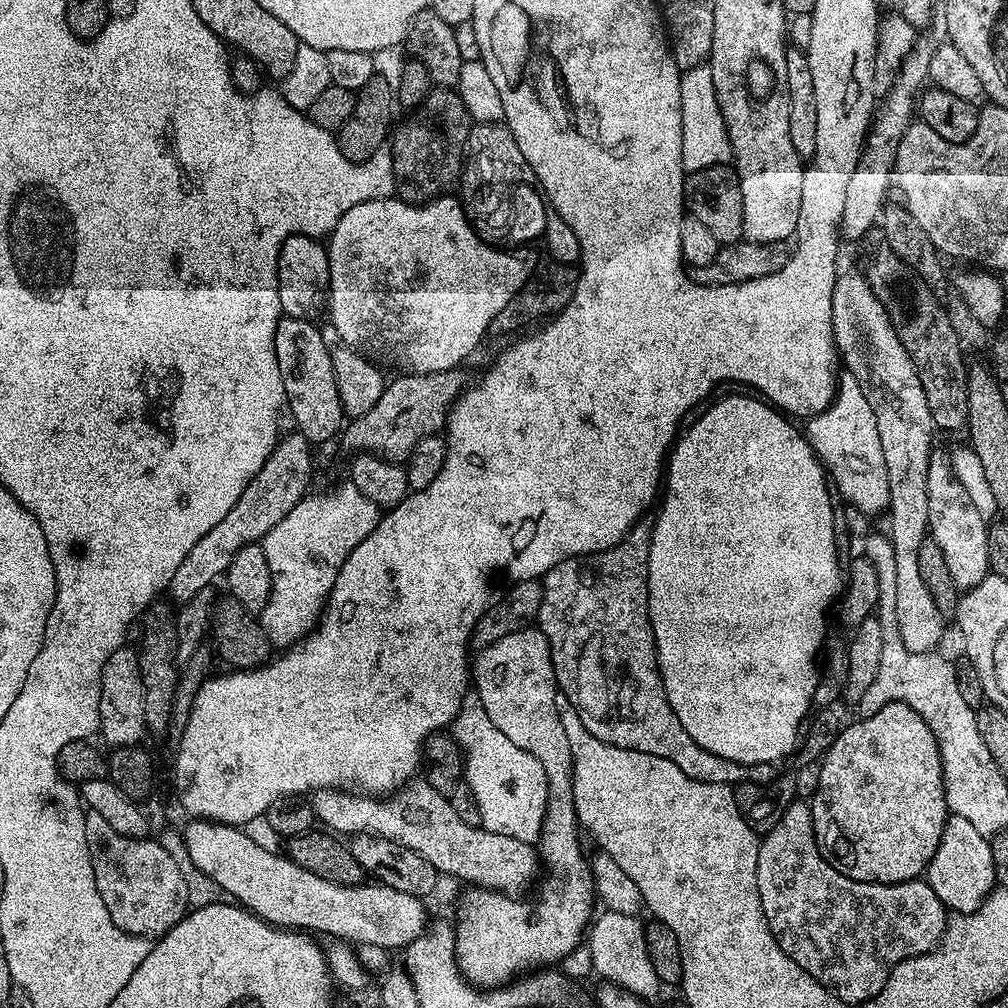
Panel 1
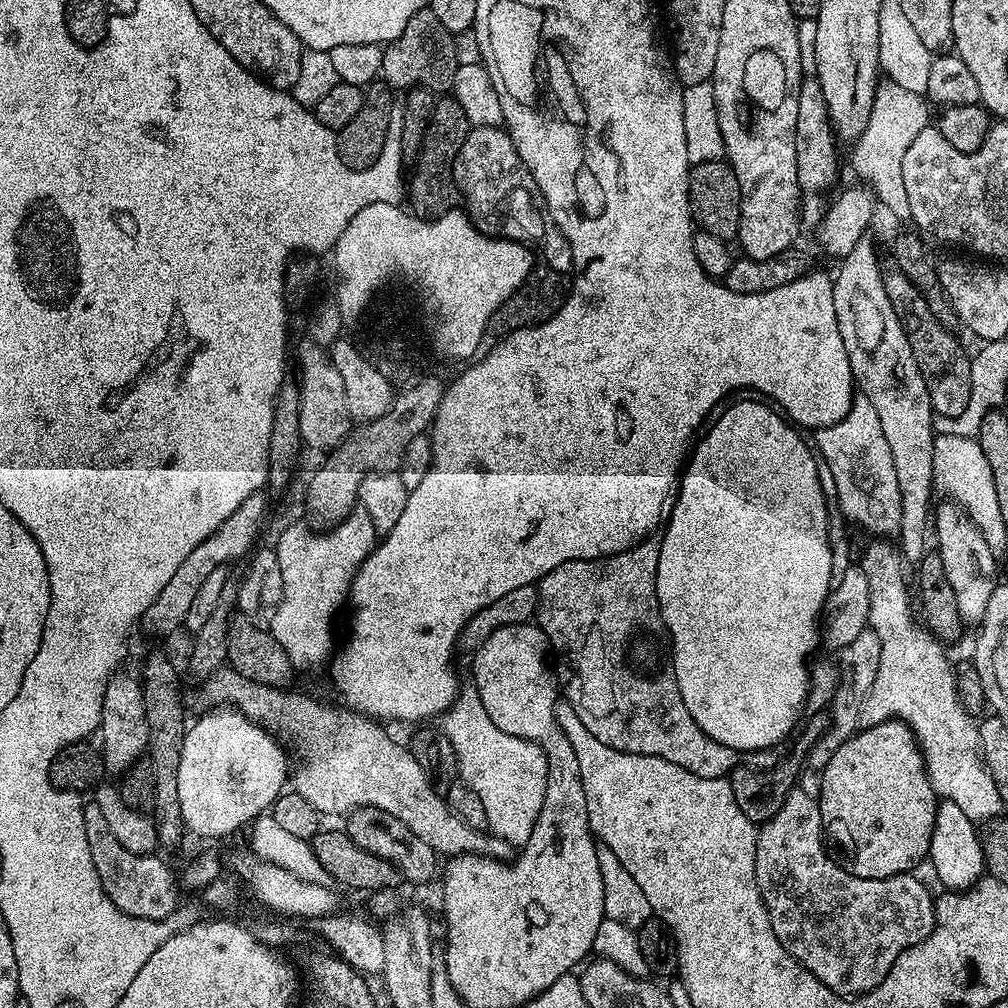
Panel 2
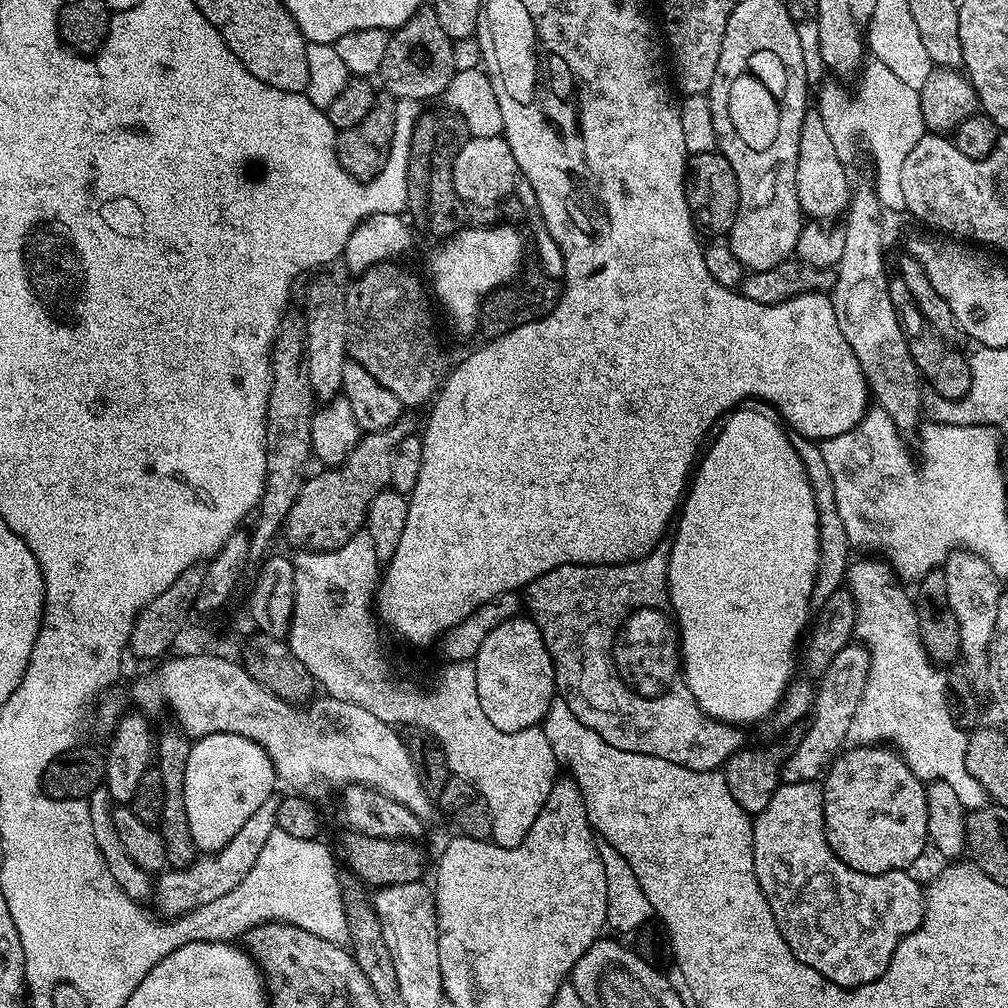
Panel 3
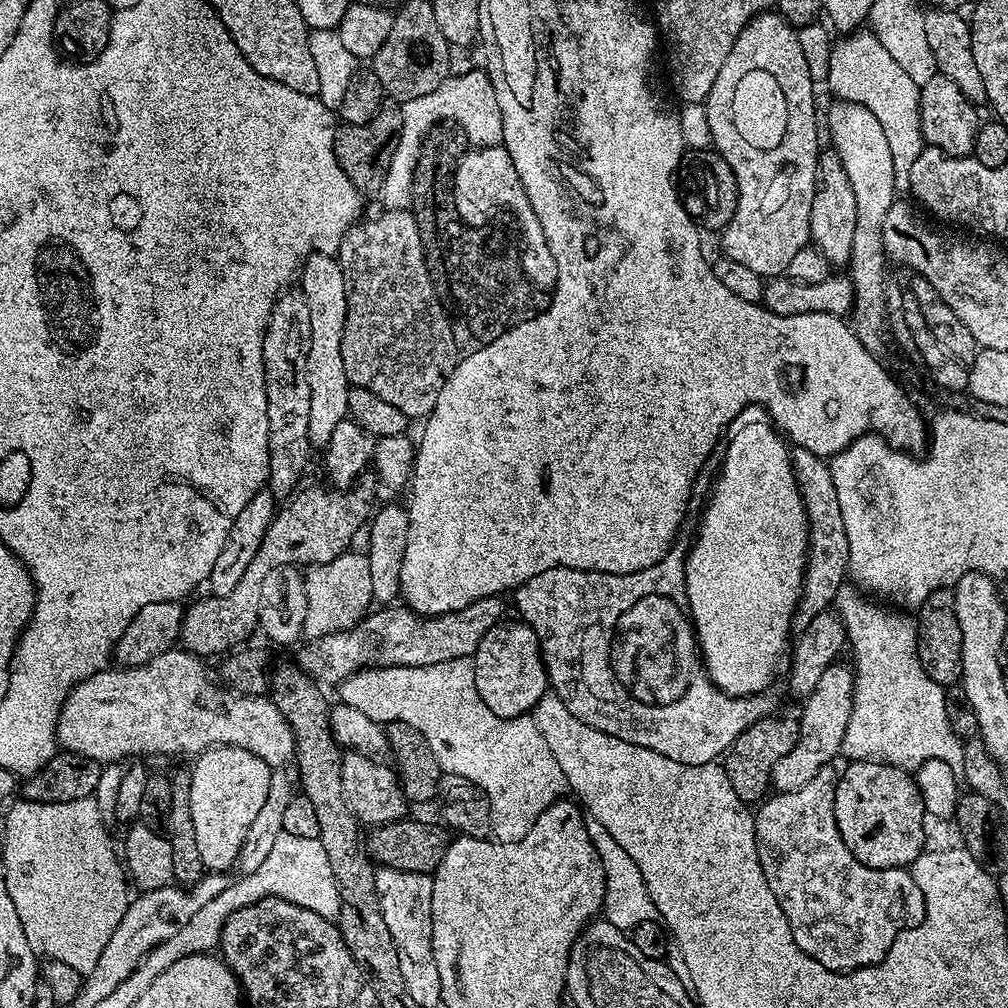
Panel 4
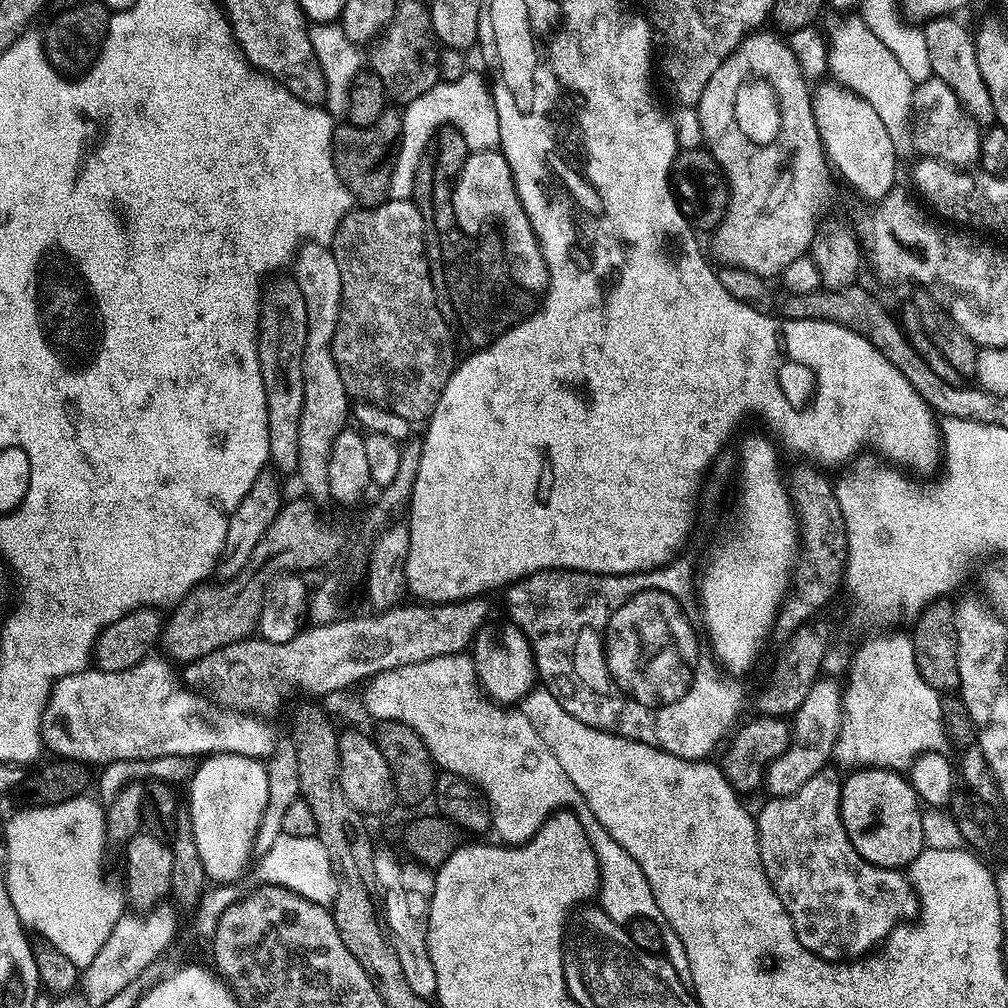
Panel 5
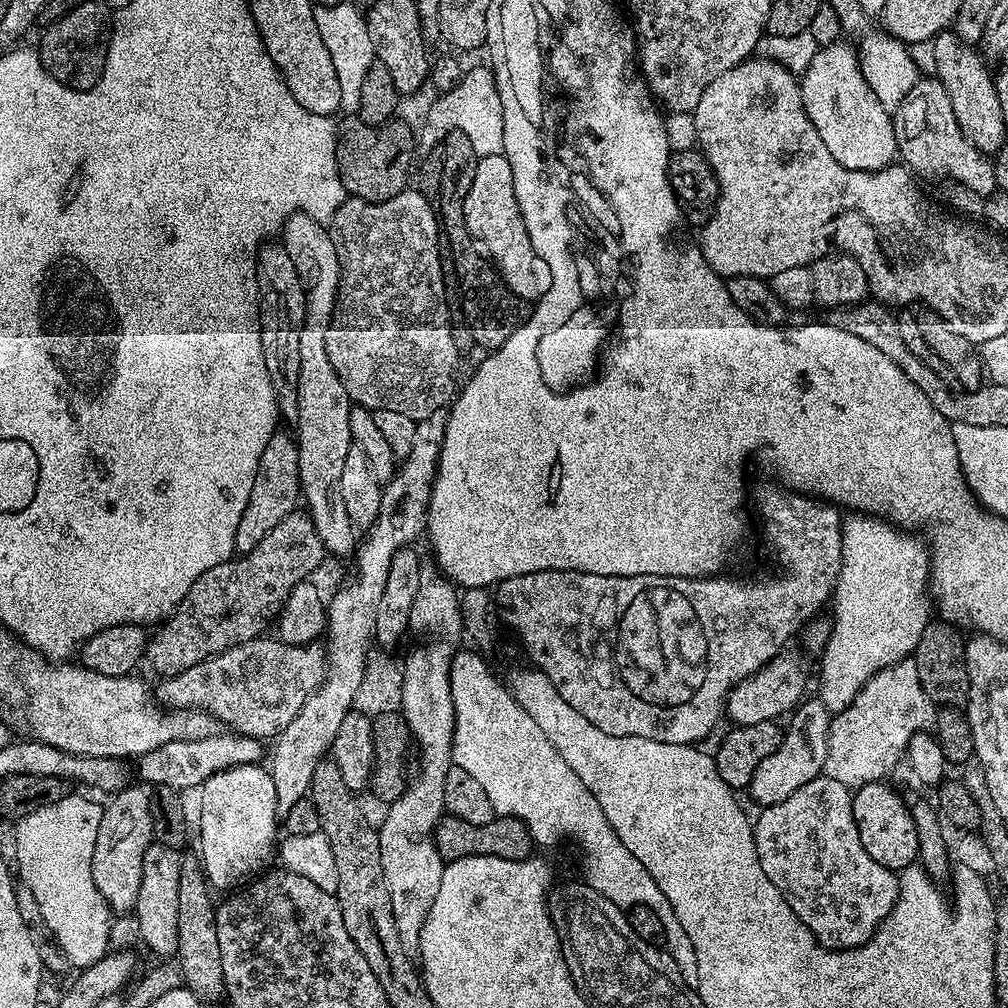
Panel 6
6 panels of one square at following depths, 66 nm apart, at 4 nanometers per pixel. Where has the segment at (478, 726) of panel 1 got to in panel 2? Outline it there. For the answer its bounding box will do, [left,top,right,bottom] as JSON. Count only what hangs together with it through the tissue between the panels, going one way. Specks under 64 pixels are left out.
[442,686,548,846]

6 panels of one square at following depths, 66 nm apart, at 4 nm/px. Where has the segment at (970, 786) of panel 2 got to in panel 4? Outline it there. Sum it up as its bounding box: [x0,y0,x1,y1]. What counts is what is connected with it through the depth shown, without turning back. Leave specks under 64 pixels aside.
[834,582,964,774]

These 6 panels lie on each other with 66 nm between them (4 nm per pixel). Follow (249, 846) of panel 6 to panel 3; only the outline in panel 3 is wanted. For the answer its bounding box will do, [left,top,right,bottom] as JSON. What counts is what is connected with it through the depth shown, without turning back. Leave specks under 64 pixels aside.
[184,732,276,854]

